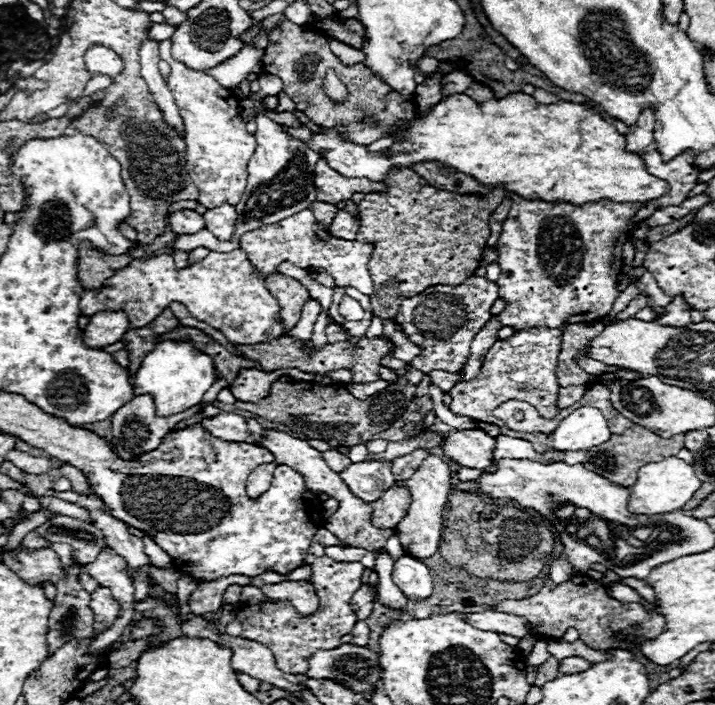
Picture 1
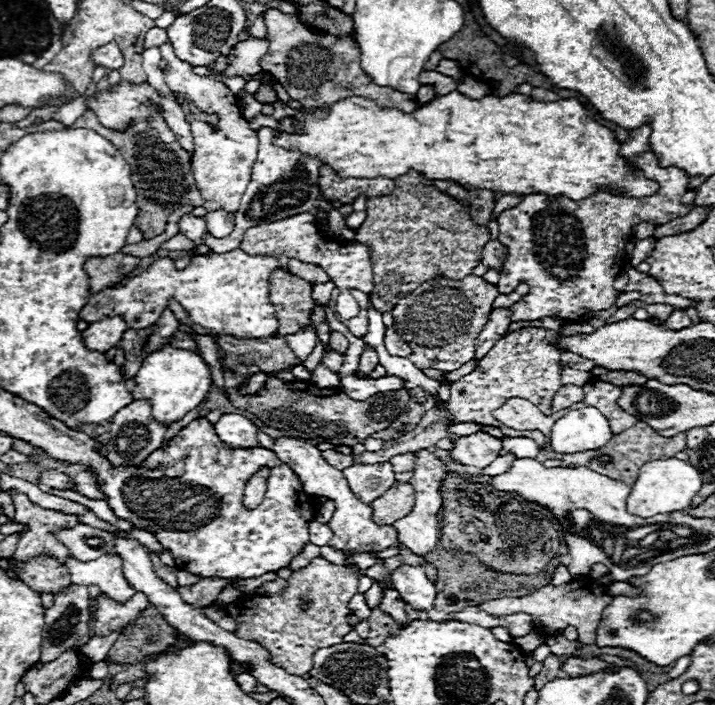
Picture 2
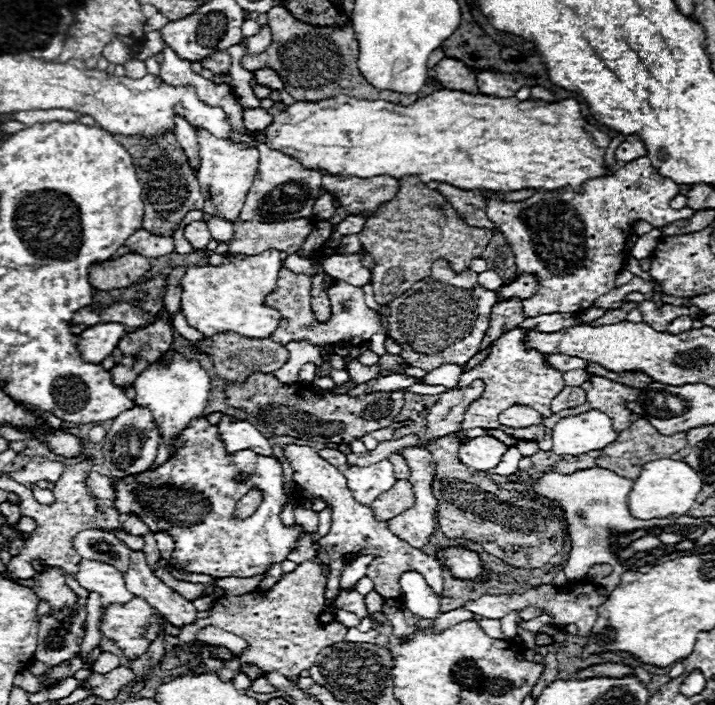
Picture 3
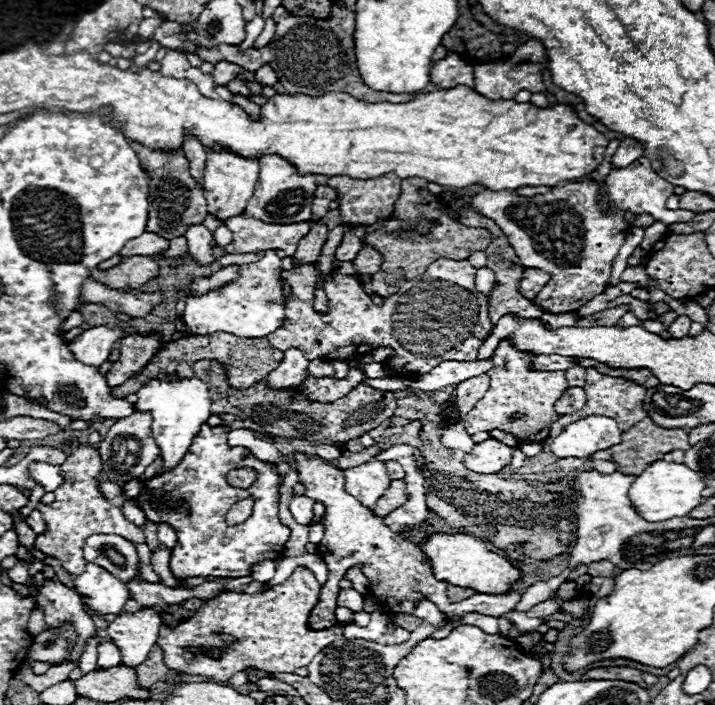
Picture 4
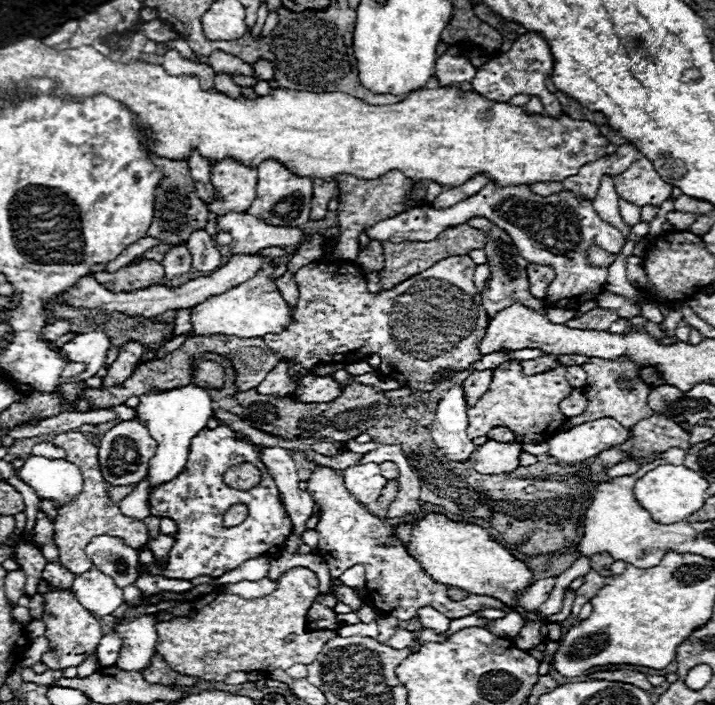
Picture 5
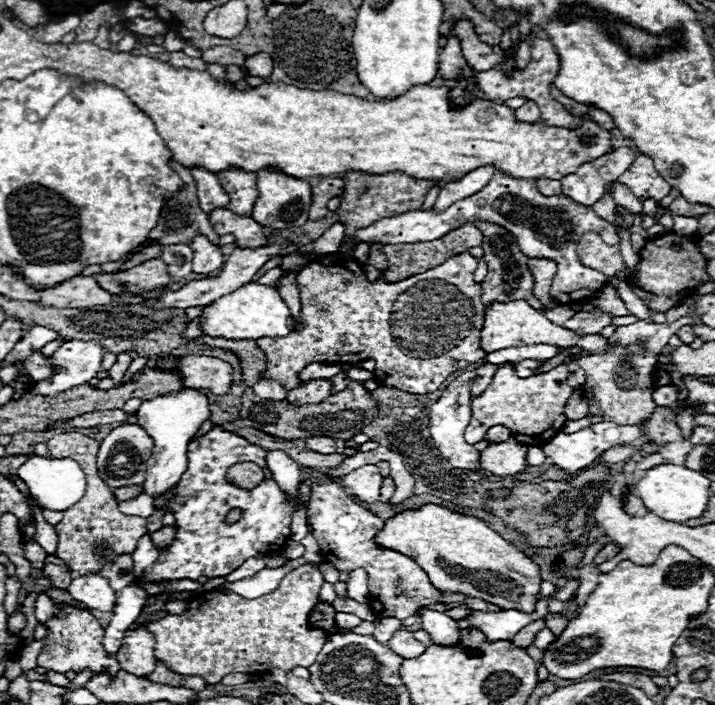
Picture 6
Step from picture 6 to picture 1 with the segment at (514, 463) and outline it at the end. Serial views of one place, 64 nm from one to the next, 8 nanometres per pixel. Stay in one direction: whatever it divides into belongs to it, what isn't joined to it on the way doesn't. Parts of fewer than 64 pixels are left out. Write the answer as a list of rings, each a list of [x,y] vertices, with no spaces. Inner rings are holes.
[[[458,430],[444,434],[444,454],[466,468],[486,468],[494,460],[496,438],[482,430]]]

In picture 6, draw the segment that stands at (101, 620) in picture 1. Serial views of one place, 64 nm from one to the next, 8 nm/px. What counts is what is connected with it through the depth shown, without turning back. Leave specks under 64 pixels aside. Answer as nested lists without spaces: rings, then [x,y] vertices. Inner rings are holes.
[[[144,626],[126,630],[124,646],[120,646],[116,656],[120,668],[138,678],[148,678],[148,674],[156,668],[154,642],[154,636]]]

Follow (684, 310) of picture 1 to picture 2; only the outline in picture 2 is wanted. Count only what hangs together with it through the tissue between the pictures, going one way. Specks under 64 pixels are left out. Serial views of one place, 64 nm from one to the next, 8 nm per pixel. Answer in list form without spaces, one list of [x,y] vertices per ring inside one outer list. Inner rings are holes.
[[[676,308],[676,310],[672,312],[672,316],[664,322],[664,326],[666,326],[666,328],[672,328],[672,330],[680,330],[680,328],[692,326],[692,322],[690,322],[688,314],[684,314],[680,308]]]

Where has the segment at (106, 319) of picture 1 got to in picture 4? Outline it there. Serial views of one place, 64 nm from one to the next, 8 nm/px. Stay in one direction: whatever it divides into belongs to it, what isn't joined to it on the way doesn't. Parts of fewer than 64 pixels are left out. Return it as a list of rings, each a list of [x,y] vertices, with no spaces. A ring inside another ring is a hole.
[[[90,328],[82,334],[78,334],[68,348],[72,348],[72,354],[76,356],[76,360],[90,364],[94,368],[100,368],[108,356],[110,350],[114,346],[114,342],[120,338],[120,330],[118,328]]]

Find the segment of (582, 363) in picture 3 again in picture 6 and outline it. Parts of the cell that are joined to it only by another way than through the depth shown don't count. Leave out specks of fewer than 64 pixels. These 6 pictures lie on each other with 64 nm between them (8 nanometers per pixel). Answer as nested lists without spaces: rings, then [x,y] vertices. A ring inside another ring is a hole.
[[[522,360],[522,362],[516,362],[514,364],[514,372],[520,378],[528,378],[528,376],[534,374],[534,370],[538,368],[538,364],[540,364],[538,360]]]

